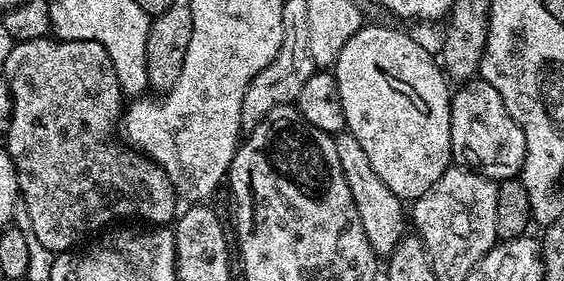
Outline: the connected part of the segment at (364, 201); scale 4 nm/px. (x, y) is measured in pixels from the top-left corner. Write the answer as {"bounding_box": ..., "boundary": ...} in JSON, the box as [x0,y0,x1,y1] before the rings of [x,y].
{"bounding_box":[333,132,407,259],"boundary":[[[342,132],[333,139],[335,144],[335,156],[339,168],[343,168],[343,177],[347,180],[347,188],[351,188],[351,200],[355,200],[355,212],[359,212],[359,224],[363,224],[363,232],[367,232],[367,240],[371,248],[376,252],[378,259],[388,259],[393,253],[403,231],[407,226],[407,206],[383,180],[375,168],[371,168],[371,160],[367,160],[367,152],[363,152],[359,140],[348,132]]]}

